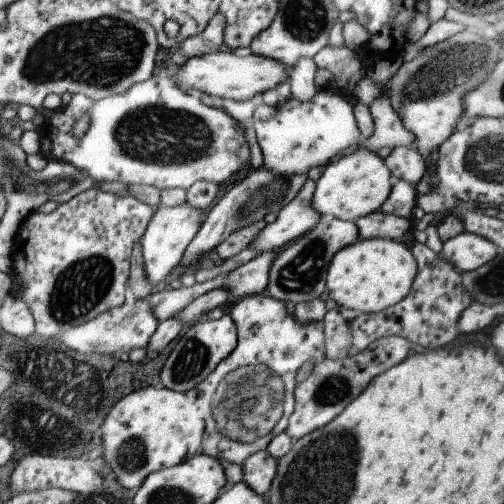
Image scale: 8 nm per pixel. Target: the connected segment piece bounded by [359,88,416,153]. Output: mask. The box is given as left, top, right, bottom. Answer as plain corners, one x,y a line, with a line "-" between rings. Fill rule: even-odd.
388,88
387,94
383,98
376,100
369,107
369,110
372,119
375,121
375,133
373,133
368,139
361,139
359,142
360,146
374,153
377,153
381,148
394,149
397,147
415,146
415,135
404,127
402,120
398,117
398,114
392,109
389,102

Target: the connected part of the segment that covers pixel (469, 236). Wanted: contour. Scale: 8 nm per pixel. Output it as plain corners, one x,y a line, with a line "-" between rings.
468,232
458,234
443,244
440,256
460,272
477,270
492,261
498,252
491,241

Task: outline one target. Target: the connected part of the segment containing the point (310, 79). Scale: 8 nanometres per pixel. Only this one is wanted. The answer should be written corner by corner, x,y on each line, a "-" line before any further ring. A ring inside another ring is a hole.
301,57
289,70
288,80
291,96
300,101
308,101
317,94
315,75
318,66
312,57

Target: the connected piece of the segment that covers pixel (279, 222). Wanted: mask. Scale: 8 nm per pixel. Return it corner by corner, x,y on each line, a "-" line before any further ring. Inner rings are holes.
307,178
298,195
276,214
275,221
268,223
246,249
262,252
282,250
306,235
321,218
311,208
314,190
315,183

